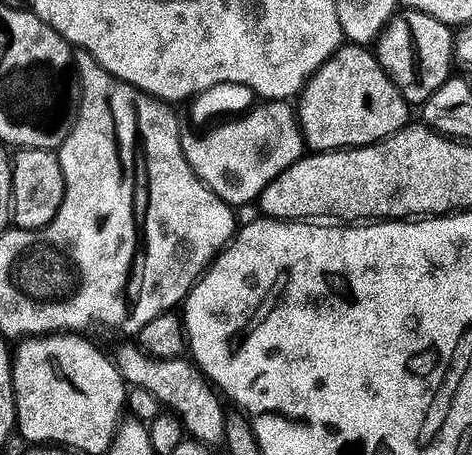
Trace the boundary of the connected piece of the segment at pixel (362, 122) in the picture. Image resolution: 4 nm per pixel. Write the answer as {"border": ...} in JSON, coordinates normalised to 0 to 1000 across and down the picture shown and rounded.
{"border":[[[729,99],[712,112],[708,125],[689,134],[680,152],[644,187],[629,218],[633,275],[642,284],[642,312],[661,334],[733,332],[746,323],[780,323],[805,314],[850,281],[864,277],[873,237],[860,213],[841,196],[841,187],[816,160],[803,138],[803,123],[775,101]]]}

